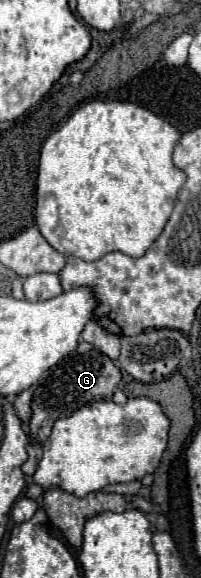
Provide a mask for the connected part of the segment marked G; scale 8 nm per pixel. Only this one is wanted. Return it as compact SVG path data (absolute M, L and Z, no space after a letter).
M92 349L90 351L90 359L88 359L88 353L82 353L82 355L76 353L76 355L66 357L58 367L52 369L52 373L44 379L44 383L34 391L34 399L32 399L32 421L30 421L30 433L32 433L32 437L36 437L38 427L50 415L52 415L52 419L66 417L72 411L76 411L78 407L88 405L90 401L112 399L114 387L120 381L122 381L120 369L116 369L114 361L108 355L104 355L102 351L98 351L98 349Z

